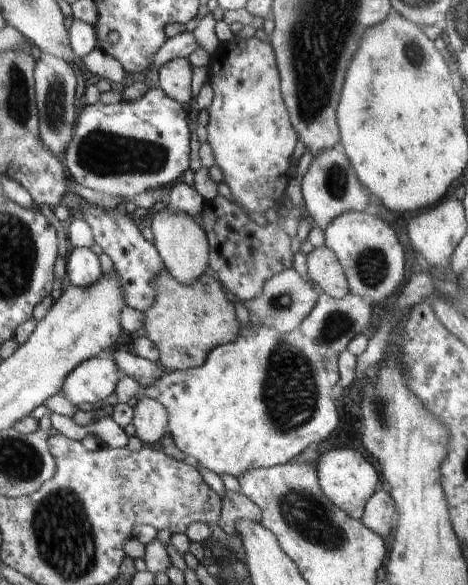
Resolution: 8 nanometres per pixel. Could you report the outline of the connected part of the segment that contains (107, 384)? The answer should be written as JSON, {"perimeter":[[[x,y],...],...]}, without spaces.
{"perimeter":[[[108,353],[101,357],[88,359],[66,378],[61,395],[76,407],[81,403],[95,406],[95,403],[111,395],[122,376],[113,356]]]}

